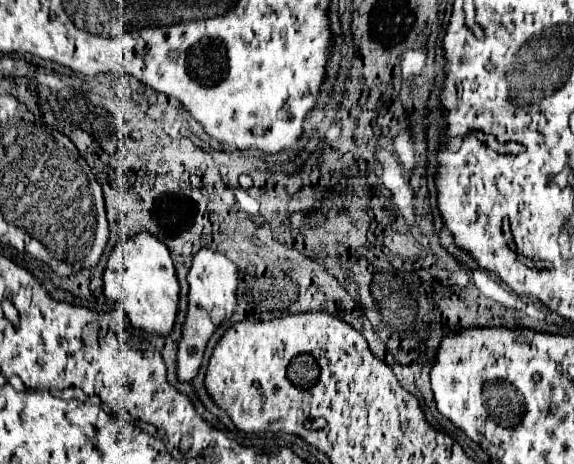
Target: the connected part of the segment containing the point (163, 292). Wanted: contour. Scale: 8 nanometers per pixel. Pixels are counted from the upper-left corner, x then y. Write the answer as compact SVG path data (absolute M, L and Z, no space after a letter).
M142 231L132 237L126 237L124 241L118 239L106 259L102 281L104 281L102 285L104 295L112 301L122 301L134 327L160 335L172 331L176 309L178 309L180 285L176 279L176 271L168 247L152 233Z

